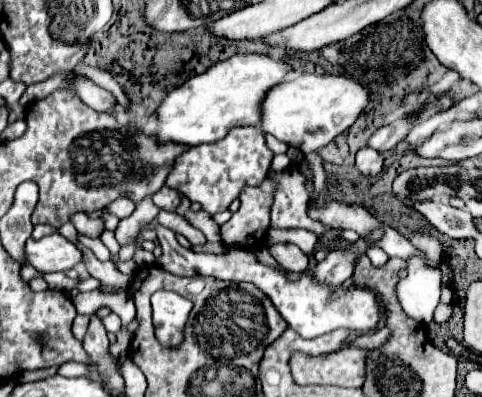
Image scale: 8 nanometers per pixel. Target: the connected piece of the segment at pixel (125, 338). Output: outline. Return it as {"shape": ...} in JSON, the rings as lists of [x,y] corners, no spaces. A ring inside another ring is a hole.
{"shape":[[[126,328],[120,330],[116,334],[116,336],[117,336],[116,342],[111,344],[109,347],[114,357],[118,357],[118,353],[120,353],[120,351],[128,350],[133,339],[133,335],[131,333],[128,333],[128,330]]]}

